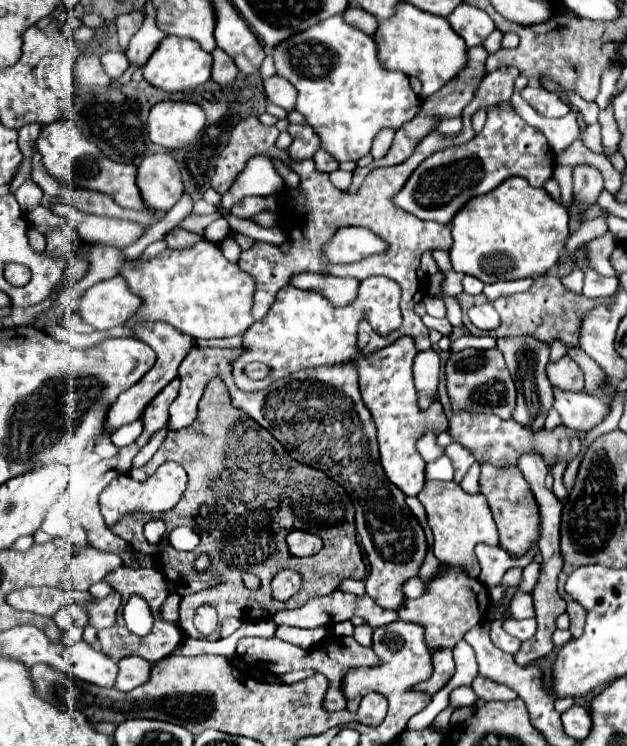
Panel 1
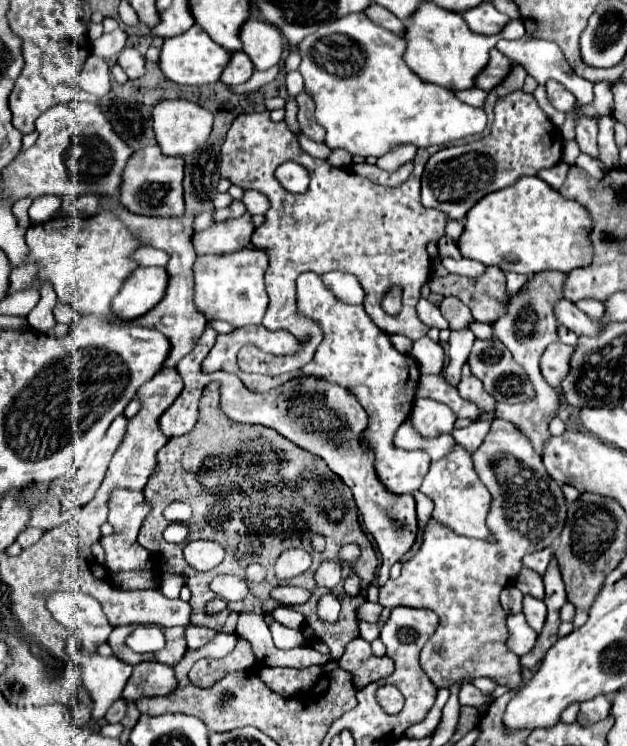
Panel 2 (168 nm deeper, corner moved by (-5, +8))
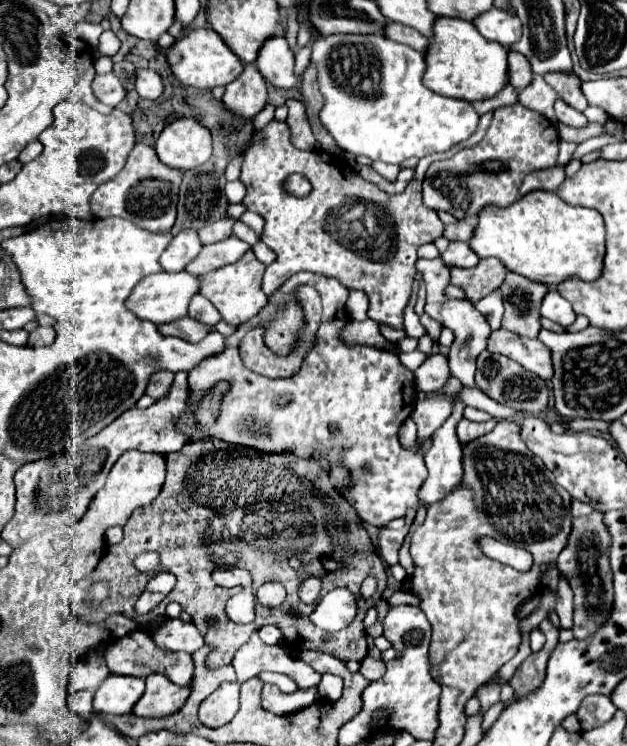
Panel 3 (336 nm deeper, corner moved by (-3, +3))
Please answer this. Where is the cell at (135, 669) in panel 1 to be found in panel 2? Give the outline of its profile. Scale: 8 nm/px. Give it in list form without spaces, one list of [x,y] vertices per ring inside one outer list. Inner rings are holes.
[[[138,662],[124,688],[124,698],[132,702],[142,696],[170,694],[170,690],[174,688],[176,688],[176,678],[172,666],[160,662]]]

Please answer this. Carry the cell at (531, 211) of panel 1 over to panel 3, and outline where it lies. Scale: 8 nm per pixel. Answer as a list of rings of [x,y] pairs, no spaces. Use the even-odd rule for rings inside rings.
[[[532,191],[512,203],[512,207],[488,207],[488,211],[482,211],[470,247],[482,259],[498,257],[508,271],[556,287],[570,277],[600,279],[606,253],[604,233],[604,219],[598,211],[568,205],[558,193]]]

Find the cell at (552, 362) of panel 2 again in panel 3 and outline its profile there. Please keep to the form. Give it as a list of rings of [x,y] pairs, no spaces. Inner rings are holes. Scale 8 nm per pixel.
[[[500,329],[490,335],[486,349],[490,353],[498,353],[514,359],[524,369],[540,375],[542,379],[552,379],[552,359],[544,343],[540,343],[538,339],[528,339],[512,331]]]

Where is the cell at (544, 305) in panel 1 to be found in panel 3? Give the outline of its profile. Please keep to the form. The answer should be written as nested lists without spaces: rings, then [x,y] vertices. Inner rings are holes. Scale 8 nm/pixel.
[[[488,257],[488,259],[480,259],[478,265],[468,269],[450,267],[450,275],[452,275],[450,283],[462,287],[466,291],[466,299],[470,303],[476,303],[484,295],[498,289],[498,285],[504,281],[506,267],[500,259]]]

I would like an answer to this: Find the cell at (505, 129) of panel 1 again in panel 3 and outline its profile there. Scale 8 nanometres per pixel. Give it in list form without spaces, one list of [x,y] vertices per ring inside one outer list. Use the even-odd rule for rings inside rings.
[[[520,103],[496,109],[486,137],[470,149],[458,151],[446,161],[436,161],[428,167],[422,195],[424,205],[434,211],[448,211],[456,219],[470,223],[478,221],[478,213],[488,207],[508,207],[518,199],[518,189],[524,175],[556,165],[558,131],[540,113],[522,107]]]

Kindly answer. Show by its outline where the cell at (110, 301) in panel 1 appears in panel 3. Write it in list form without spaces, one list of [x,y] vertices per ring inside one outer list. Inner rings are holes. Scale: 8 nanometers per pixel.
[[[186,271],[182,273],[156,273],[156,275],[150,275],[150,277],[144,277],[130,293],[128,301],[126,301],[126,307],[140,319],[148,319],[156,325],[162,325],[162,323],[172,323],[172,321],[178,321],[182,317],[188,315],[188,303],[194,295],[200,293],[200,279],[198,277],[192,277],[188,275]]]

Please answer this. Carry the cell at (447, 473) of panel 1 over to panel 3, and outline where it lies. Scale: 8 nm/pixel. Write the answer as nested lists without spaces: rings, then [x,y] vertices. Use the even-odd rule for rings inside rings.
[[[408,419],[408,421],[400,427],[400,443],[402,443],[402,447],[410,449],[410,447],[414,445],[414,441],[416,441],[416,425],[412,425],[410,419]]]

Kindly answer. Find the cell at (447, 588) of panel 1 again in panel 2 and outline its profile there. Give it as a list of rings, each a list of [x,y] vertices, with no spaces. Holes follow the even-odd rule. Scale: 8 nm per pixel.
[[[494,420],[490,426],[490,432],[486,434],[482,446],[472,454],[476,474],[486,484],[486,488],[492,488],[492,510],[488,514],[488,528],[494,532],[494,542],[484,542],[476,538],[464,538],[454,534],[452,530],[446,530],[438,526],[438,522],[430,520],[424,532],[424,542],[420,552],[408,560],[402,566],[402,574],[398,580],[388,580],[378,594],[380,606],[406,606],[406,608],[426,608],[438,614],[440,624],[432,638],[426,642],[424,650],[420,652],[420,664],[426,672],[426,676],[438,686],[452,686],[458,682],[470,682],[478,676],[486,676],[494,680],[498,686],[506,686],[508,690],[520,690],[524,684],[522,666],[518,662],[518,656],[508,650],[506,638],[508,630],[504,624],[504,610],[500,606],[500,592],[502,588],[516,580],[522,558],[526,554],[538,552],[546,546],[550,546],[558,534],[562,532],[564,520],[566,520],[566,506],[564,506],[564,494],[560,490],[560,484],[554,482],[538,458],[534,454],[534,448],[510,422]]]

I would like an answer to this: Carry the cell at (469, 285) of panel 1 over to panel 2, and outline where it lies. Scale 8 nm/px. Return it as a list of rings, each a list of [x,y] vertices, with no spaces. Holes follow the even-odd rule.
[[[444,258],[442,264],[448,268],[450,274],[456,274],[456,276],[466,276],[466,278],[480,278],[484,272],[486,272],[486,266],[482,266],[480,262],[474,262],[474,260],[468,260],[468,258],[462,258],[462,260],[450,260],[450,258]]]

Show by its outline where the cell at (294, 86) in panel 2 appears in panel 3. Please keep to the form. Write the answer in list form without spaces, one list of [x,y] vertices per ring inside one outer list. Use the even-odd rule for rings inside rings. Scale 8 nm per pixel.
[[[311,38],[307,45],[302,48],[295,56],[294,73],[298,77],[304,73],[306,67],[308,66],[308,63],[310,62],[312,43],[313,38]]]

